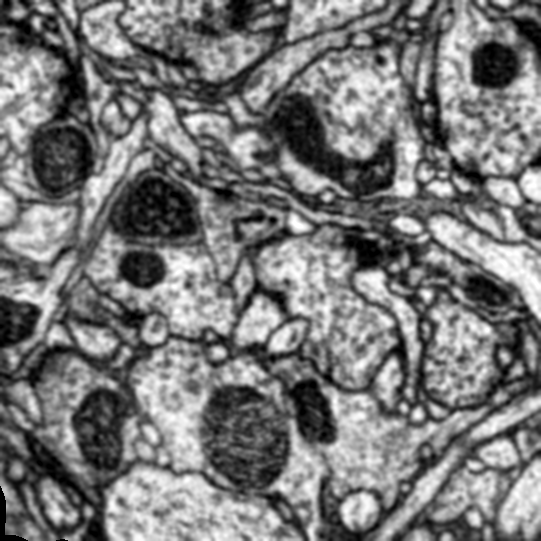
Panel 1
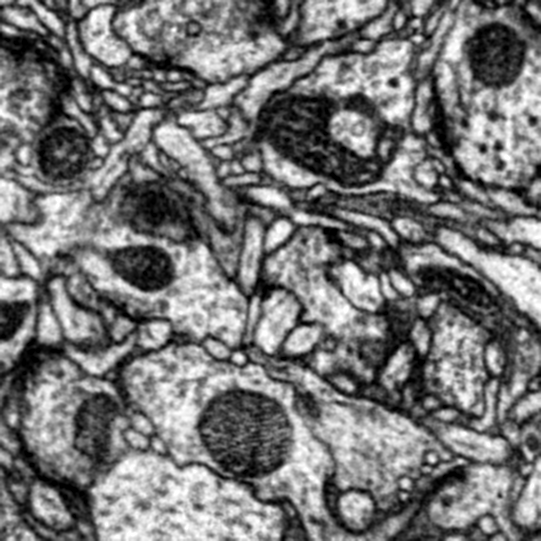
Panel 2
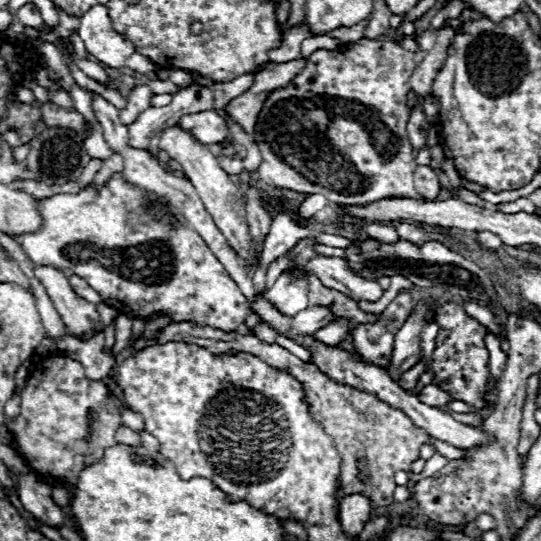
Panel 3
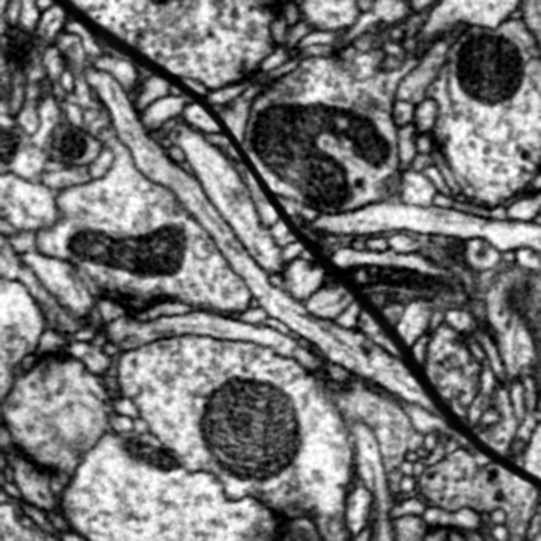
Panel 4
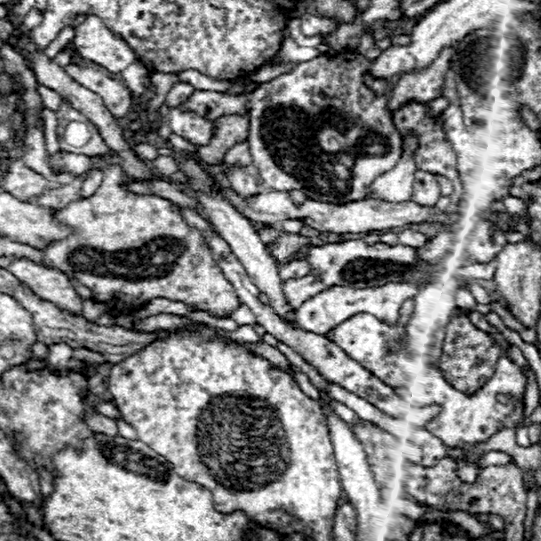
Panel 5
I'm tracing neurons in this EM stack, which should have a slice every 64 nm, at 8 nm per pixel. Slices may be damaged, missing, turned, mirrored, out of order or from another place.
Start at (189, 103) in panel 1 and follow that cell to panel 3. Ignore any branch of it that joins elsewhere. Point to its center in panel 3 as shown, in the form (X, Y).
(224, 93)

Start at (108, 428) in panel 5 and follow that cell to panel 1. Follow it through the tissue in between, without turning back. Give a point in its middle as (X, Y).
(146, 454)

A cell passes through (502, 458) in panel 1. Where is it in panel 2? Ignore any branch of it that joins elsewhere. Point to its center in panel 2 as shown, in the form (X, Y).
(466, 442)

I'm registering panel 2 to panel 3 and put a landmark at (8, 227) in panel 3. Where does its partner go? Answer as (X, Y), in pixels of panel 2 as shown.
(15, 223)

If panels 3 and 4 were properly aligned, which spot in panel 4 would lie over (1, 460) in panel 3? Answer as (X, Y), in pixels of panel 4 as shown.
(4, 457)

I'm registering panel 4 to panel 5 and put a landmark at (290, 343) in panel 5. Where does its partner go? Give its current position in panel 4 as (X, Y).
(300, 328)

